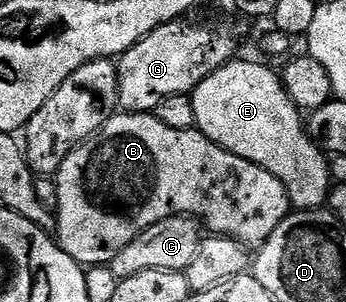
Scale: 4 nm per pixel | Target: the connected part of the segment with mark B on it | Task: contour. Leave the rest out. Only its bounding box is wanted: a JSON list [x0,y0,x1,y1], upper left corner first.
[55,113,291,268]

